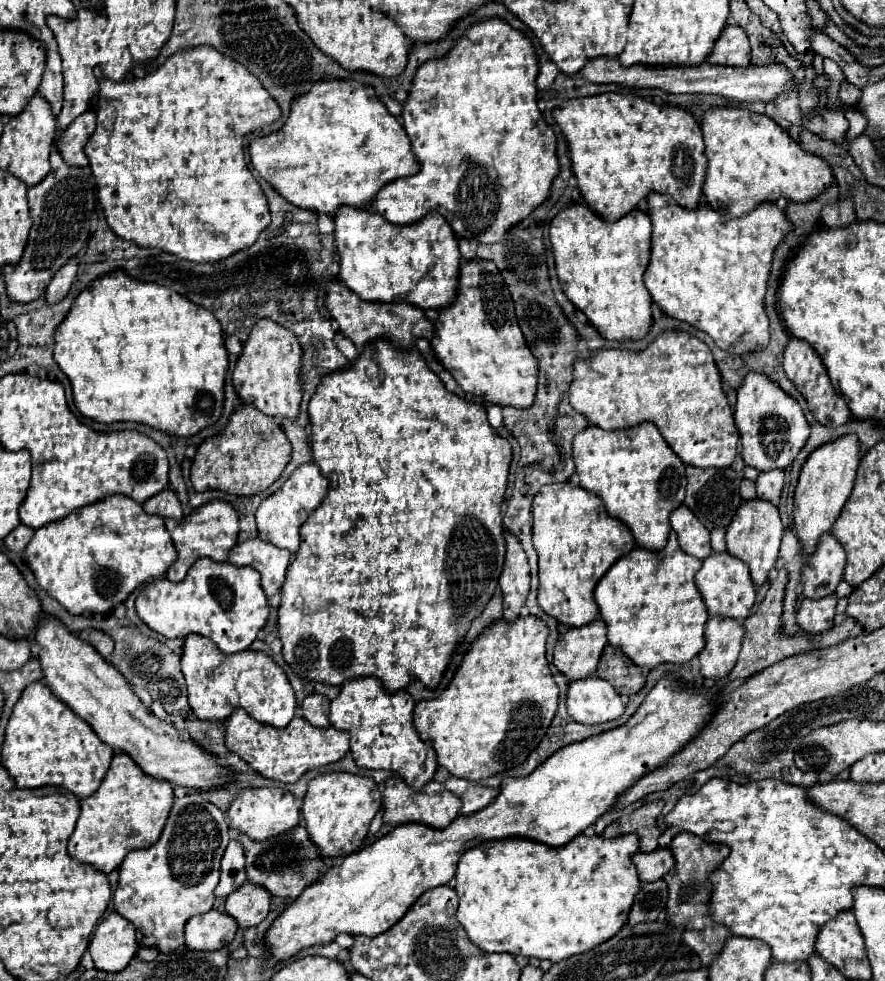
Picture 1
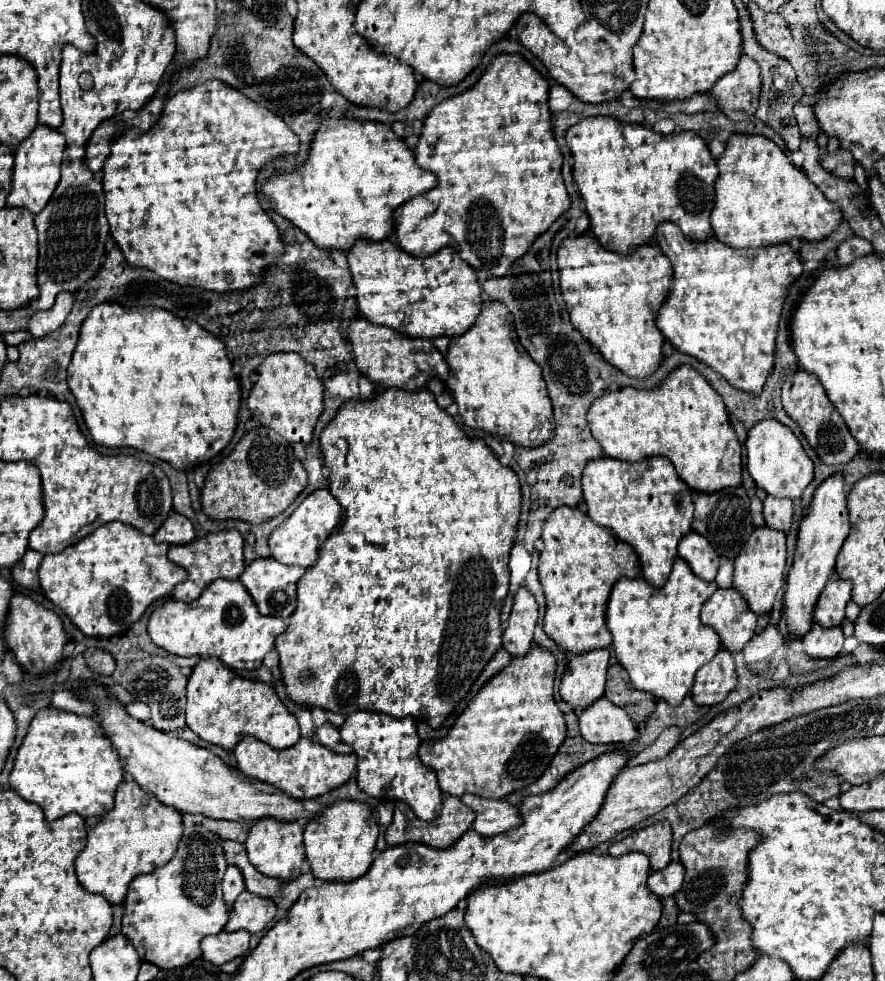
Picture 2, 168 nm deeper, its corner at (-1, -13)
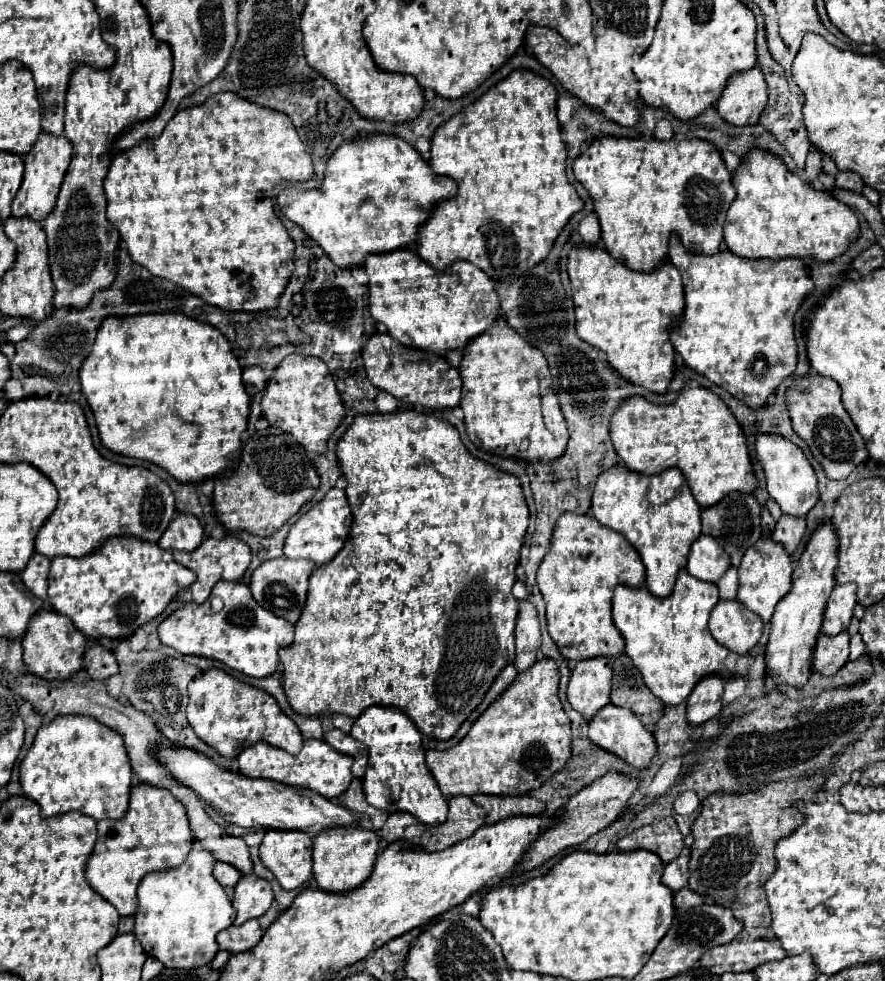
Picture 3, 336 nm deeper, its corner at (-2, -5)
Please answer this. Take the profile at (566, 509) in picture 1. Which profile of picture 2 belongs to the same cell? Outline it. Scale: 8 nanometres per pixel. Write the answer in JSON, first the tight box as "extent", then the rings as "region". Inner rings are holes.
{"extent":[540,506,640,654],"region":[[[560,506],[556,508],[542,526],[542,542],[544,548],[540,552],[540,584],[544,588],[546,596],[546,616],[544,616],[544,632],[562,648],[572,654],[582,654],[594,648],[606,648],[612,642],[612,634],[606,628],[604,614],[606,614],[606,602],[610,596],[610,590],[614,582],[622,576],[626,578],[638,578],[640,576],[640,562],[634,552],[634,548],[628,542],[622,542],[616,538],[612,530],[606,530],[604,526],[598,526],[590,520],[586,512],[572,506]]]}

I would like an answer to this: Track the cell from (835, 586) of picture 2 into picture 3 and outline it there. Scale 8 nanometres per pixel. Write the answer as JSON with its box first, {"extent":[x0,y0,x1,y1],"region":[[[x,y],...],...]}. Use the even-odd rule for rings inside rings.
{"extent":[823,584,857,636],"region":[[[835,584],[823,616],[823,634],[835,636],[849,628],[849,622],[853,618],[853,608],[857,602],[855,594],[857,594],[855,584]]]}

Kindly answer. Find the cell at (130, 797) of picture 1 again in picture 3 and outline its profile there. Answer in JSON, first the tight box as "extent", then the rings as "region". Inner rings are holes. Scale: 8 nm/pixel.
{"extent":[85,784,193,916],"region":[[[139,784],[131,790],[131,804],[121,820],[97,822],[97,844],[85,868],[87,882],[97,894],[111,902],[121,916],[133,916],[137,910],[137,886],[149,872],[163,872],[181,866],[191,850],[193,834],[183,804],[169,792],[151,784]]]}

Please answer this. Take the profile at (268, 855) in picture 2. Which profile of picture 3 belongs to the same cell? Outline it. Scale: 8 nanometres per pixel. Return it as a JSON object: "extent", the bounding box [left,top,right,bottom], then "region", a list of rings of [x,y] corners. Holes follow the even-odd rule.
{"extent":[259,830,313,890],"region":[[[267,830],[263,836],[263,842],[259,846],[259,858],[275,874],[275,878],[283,890],[299,890],[299,888],[305,888],[305,884],[313,878],[311,846],[313,846],[313,840],[307,832]]]}

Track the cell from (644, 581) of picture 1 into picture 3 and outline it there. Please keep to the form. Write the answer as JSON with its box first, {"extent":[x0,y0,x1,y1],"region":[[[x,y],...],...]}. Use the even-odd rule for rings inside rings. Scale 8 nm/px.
{"extent":[613,570,729,706],"region":[[[681,570],[677,576],[675,592],[667,598],[657,598],[653,596],[645,586],[641,588],[627,588],[627,586],[617,586],[615,596],[613,596],[613,622],[621,630],[621,636],[625,638],[625,652],[633,660],[633,664],[639,668],[643,674],[645,684],[649,690],[661,698],[669,706],[677,706],[687,700],[691,690],[703,676],[711,674],[721,674],[725,670],[725,658],[729,650],[715,642],[715,638],[709,632],[709,614],[713,606],[719,602],[719,592],[715,584],[709,582],[699,582],[697,578],[691,578],[687,570]]]}

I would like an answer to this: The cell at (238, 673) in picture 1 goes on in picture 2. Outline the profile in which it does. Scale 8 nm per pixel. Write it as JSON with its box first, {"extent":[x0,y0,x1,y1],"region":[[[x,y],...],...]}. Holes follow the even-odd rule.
{"extent":[186,658,300,750],"region":[[[200,658],[188,678],[186,724],[202,740],[232,750],[240,738],[254,736],[272,748],[290,748],[300,738],[296,716],[282,704],[276,690],[260,680],[248,680],[222,666],[218,658]]]}

